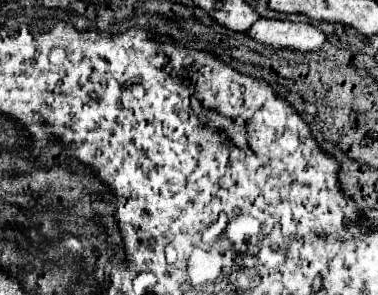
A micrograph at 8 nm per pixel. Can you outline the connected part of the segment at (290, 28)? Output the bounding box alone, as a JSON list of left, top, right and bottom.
[246,18,326,54]

